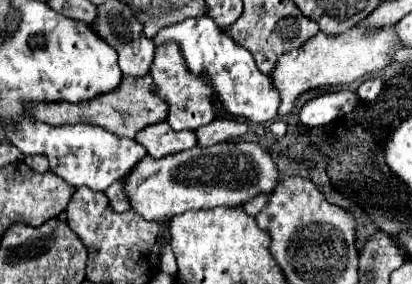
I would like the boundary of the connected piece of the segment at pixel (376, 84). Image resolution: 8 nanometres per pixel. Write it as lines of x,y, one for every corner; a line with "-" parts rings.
370,78
370,80
364,80
364,82
360,84
360,88
358,88
358,96
360,96
362,100
366,100
366,102
374,102
376,96
380,94
382,86
384,86
382,78

